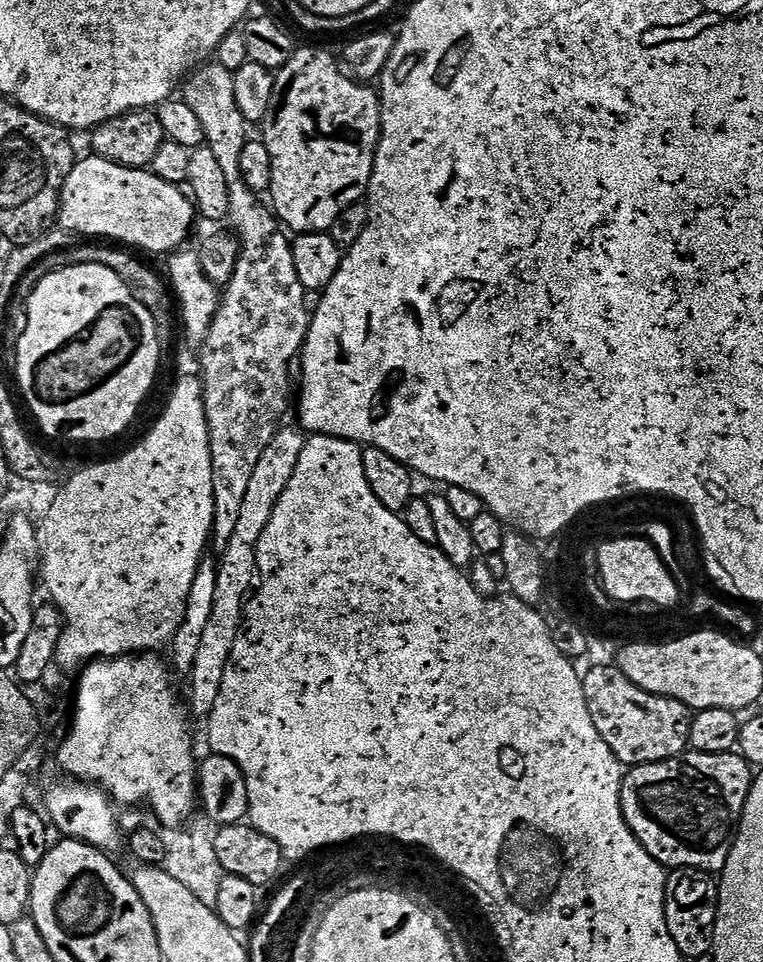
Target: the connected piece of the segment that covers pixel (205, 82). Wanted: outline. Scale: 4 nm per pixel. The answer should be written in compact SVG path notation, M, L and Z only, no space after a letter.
M204 62L187 77L183 85L182 99L185 104L198 114L198 122L202 122L204 144L218 158L218 166L222 166L222 175L226 177L226 186L230 188L232 200L248 200L255 193L243 180L241 157L245 143L250 139L250 124L244 120L235 97L235 78L233 71L221 62Z

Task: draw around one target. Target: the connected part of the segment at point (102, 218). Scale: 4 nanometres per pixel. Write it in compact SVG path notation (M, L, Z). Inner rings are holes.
M88 154L85 160L77 159L64 183L58 220L80 236L105 236L108 239L105 241L141 248L136 249L141 253L171 254L187 238L192 216L193 201L181 185L166 182L151 170L123 168L101 156Z

